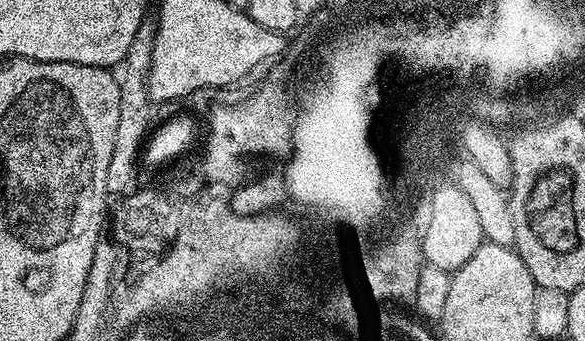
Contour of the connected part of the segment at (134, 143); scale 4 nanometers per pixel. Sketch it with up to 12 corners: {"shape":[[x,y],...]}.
{"shape":[[143,22],[110,68],[121,93],[107,194],[136,186],[153,127],[147,92],[154,22]]}

